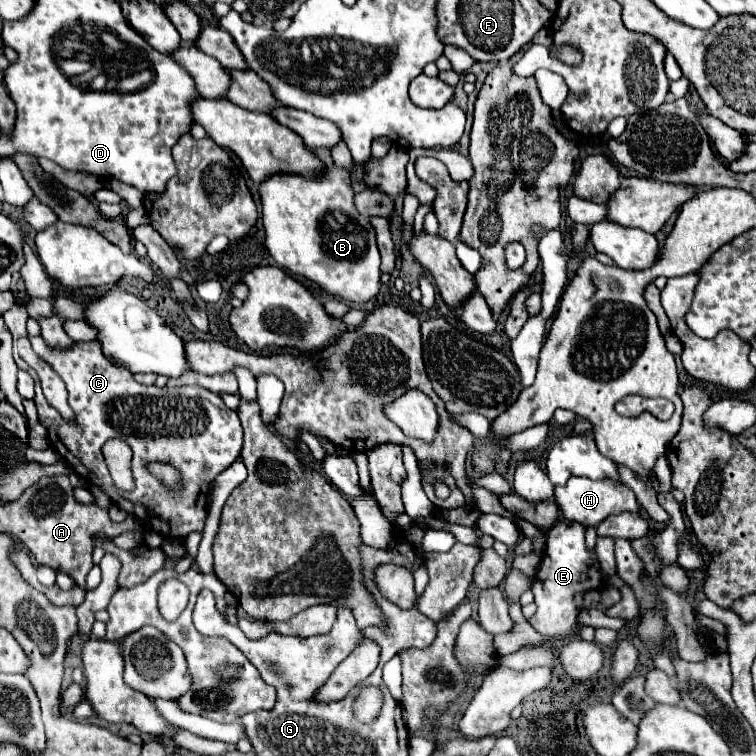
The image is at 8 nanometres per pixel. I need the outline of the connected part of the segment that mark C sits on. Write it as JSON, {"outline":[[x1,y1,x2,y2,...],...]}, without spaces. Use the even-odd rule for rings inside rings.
{"outline":[[16,304,14,308,4,312,4,322,12,334,12,338,28,336,32,350,44,360,44,362,56,362,56,374,64,380,68,390,68,402,74,412,72,420,64,420,56,408,52,408,40,388,38,374,18,356,14,354,14,360,18,368,28,370,30,376,36,382,36,408,40,414,40,422,48,428,50,440,60,440,74,458,64,458,72,466,72,470,90,480,92,484,104,488,106,492,118,492,122,498,112,502,118,508,124,508,128,514,136,516,146,530,160,532,170,542,184,540,190,532,198,532,204,526,204,520,208,516,208,490,210,482,224,472,242,450,242,426,240,418,234,410,220,406,216,402,212,392,200,388,200,386,180,386,180,388,156,388,156,386,144,386,138,384,132,378,132,372,128,368,112,364,100,348,98,340,92,342,76,342,72,348,66,350,52,350,46,346,42,336,30,336,26,332,26,308,22,304],[110,438,122,438,130,444,134,450,132,458,132,474,136,488,132,492,120,492,116,490,110,472,106,468,102,446],[152,460,162,460,168,464,174,464,180,482,178,490,172,492,166,486,162,486,156,476,148,472,148,464]]}

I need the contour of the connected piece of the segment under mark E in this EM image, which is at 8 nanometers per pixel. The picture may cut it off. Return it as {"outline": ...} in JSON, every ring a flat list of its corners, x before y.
{"outline":[[568,520,557,522,548,533,546,552,540,563,532,586,534,602,538,606,536,614,530,618,534,630,542,636,574,636,578,610,574,606,574,596,588,590,600,590,604,586,602,568,594,550,586,546,582,524,568,524]]}

